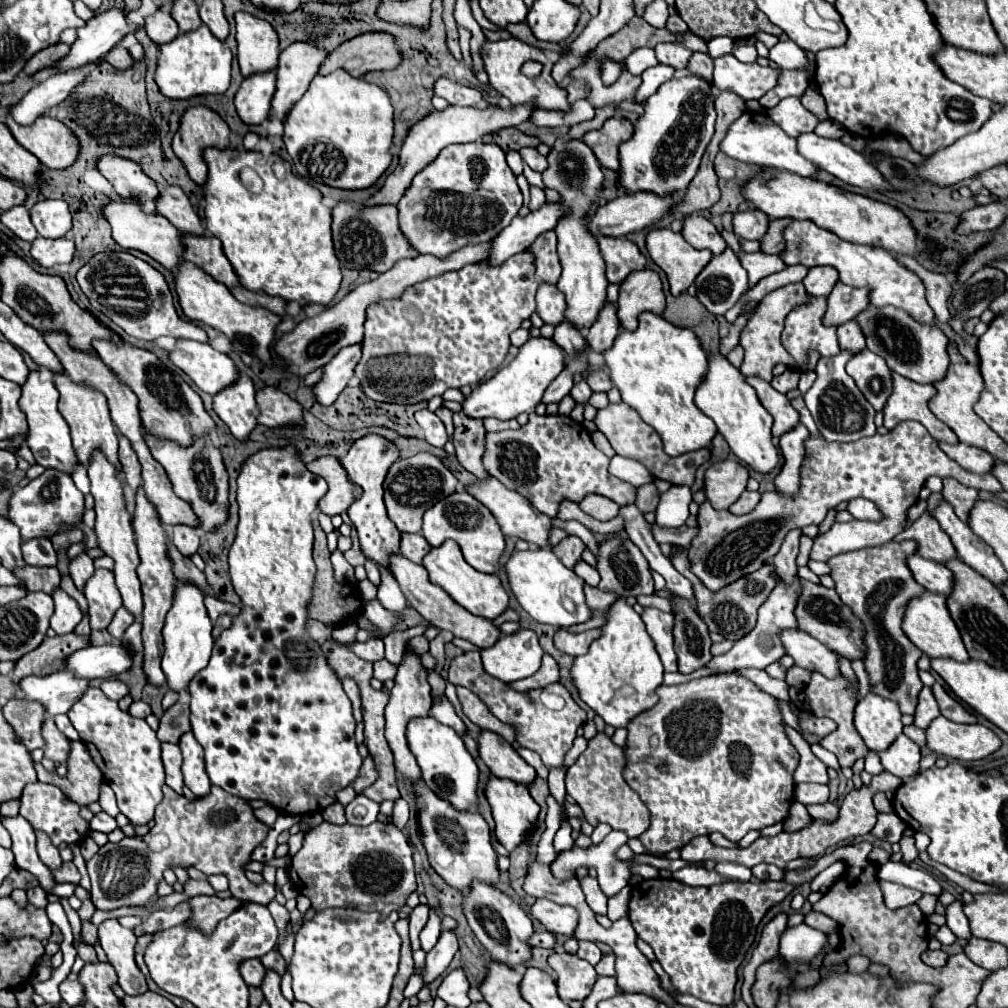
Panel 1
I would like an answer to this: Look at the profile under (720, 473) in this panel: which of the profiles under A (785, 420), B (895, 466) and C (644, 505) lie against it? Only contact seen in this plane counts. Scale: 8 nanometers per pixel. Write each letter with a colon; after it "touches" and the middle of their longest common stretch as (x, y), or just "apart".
A: apart
B: touches (715, 508)
C: apart

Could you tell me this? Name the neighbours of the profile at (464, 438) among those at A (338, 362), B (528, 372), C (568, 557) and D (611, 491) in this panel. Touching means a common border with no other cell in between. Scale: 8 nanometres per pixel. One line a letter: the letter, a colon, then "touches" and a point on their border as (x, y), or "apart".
A: apart
B: touches (470, 416)
C: apart
D: touches (483, 455)

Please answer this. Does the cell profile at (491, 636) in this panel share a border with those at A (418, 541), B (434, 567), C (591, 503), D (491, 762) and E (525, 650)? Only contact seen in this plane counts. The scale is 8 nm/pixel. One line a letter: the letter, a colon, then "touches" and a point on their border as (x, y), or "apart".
A: touches (409, 559)
B: touches (452, 598)
C: apart
D: apart
E: touches (492, 644)

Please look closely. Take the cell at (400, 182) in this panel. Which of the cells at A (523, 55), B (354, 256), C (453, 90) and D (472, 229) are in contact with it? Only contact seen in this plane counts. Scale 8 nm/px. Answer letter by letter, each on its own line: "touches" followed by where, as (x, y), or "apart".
A: touches (527, 102)
B: touches (376, 205)
C: touches (465, 105)
D: touches (431, 162)

